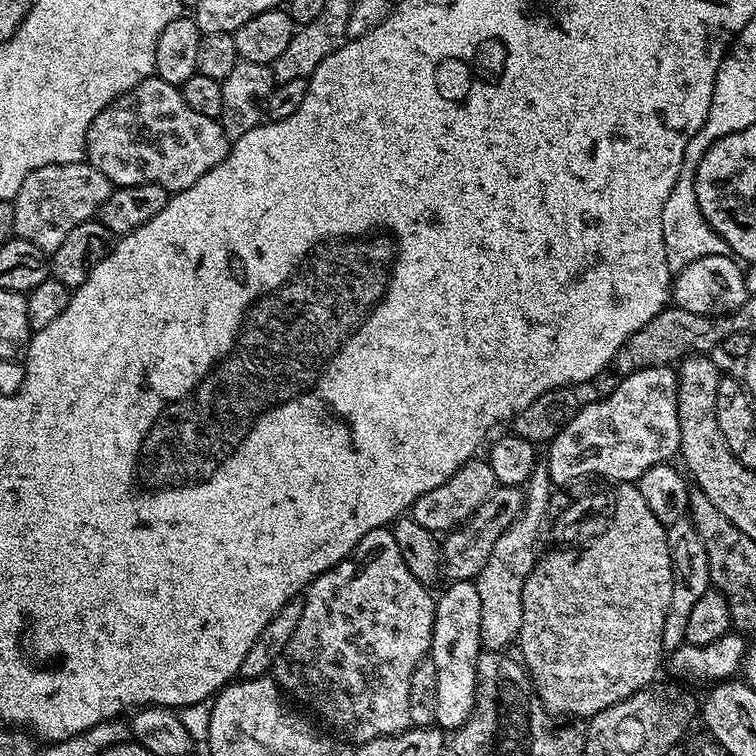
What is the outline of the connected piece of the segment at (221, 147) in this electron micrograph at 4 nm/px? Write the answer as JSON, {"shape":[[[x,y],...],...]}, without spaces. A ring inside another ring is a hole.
{"shape":[[[153,74],[94,118],[88,131],[86,160],[115,187],[157,184],[170,194],[182,194],[202,174],[216,171],[218,162],[228,157],[229,147],[219,119],[190,110],[177,85]]]}

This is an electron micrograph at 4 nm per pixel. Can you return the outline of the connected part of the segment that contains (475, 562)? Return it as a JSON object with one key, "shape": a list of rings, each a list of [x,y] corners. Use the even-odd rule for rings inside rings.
{"shape":[[[498,486],[474,510],[474,514],[459,528],[452,529],[442,540],[442,572],[449,581],[470,580],[475,581],[480,575],[482,566],[490,558],[490,550],[494,550],[494,542],[506,534],[506,530],[520,517],[520,511],[524,508],[524,494],[520,488],[505,488]]]}

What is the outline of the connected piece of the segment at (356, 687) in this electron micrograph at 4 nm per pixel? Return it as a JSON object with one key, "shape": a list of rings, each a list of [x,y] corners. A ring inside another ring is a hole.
{"shape":[[[391,527],[370,530],[351,556],[319,576],[303,593],[304,609],[298,630],[294,630],[286,650],[276,660],[276,683],[291,699],[293,696],[313,708],[329,724],[329,729],[337,728],[332,730],[353,745],[406,731],[412,727],[410,674],[432,651],[436,600],[428,592],[431,591],[402,562],[402,550],[398,550]]]}

